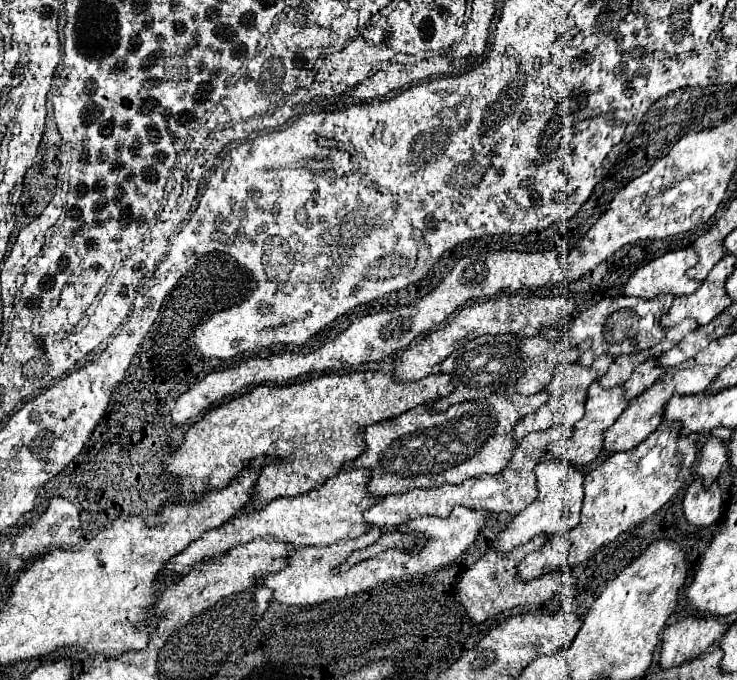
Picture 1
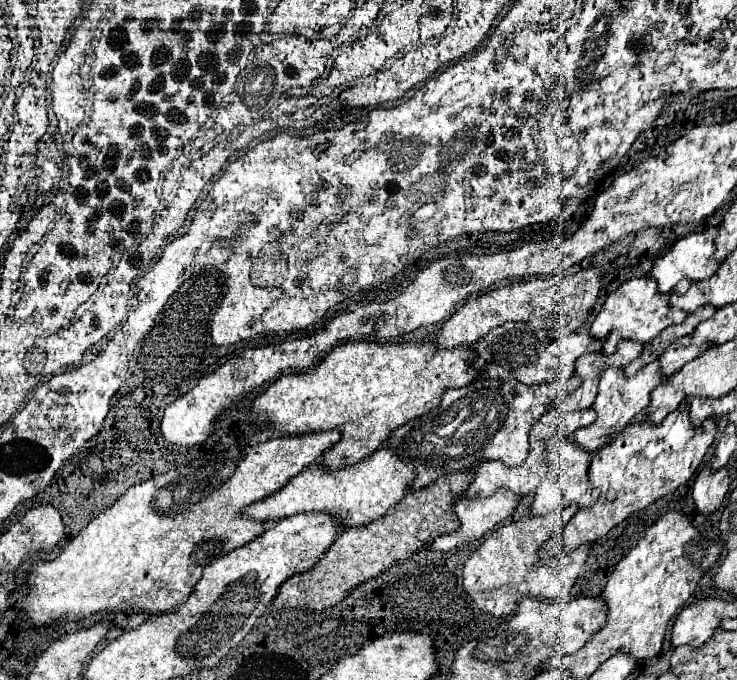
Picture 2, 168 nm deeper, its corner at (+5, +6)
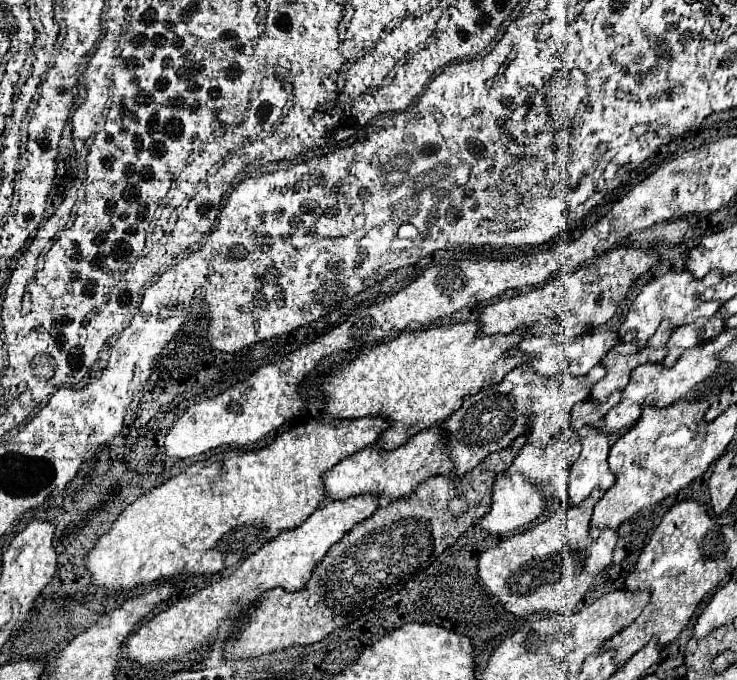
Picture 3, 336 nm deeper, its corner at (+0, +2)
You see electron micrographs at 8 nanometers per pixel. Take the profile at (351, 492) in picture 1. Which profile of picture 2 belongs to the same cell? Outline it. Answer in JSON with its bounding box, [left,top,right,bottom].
[241,449,413,527]

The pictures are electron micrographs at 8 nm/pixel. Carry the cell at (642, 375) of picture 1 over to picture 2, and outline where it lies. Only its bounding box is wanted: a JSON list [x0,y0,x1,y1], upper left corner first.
[657,337,709,375]

